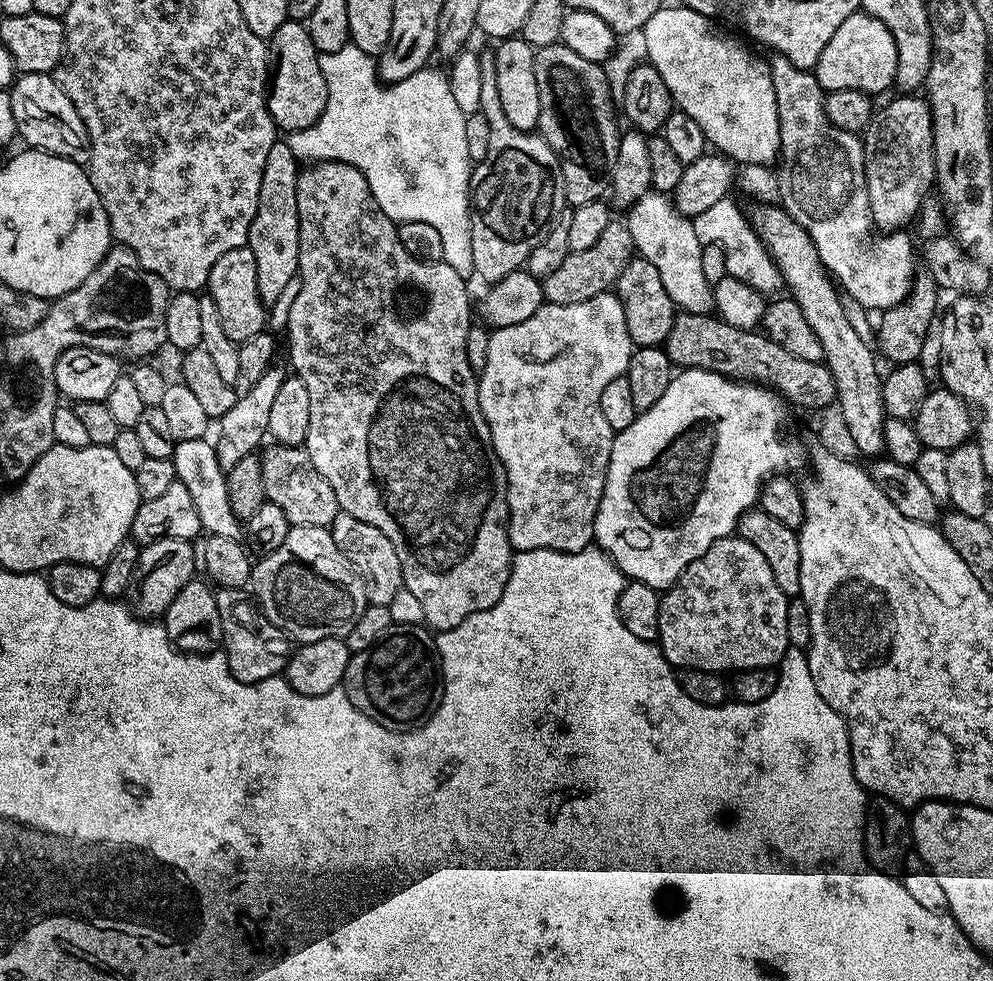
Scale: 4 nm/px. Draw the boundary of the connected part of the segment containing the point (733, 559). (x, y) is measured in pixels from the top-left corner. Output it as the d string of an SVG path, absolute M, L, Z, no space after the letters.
M738 534L727 536L718 542L714 542L714 546L710 546L710 550L706 550L706 554L702 554L702 558L690 562L690 566L686 566L686 570L676 579L676 583L661 595L660 617L658 618L658 630L660 631L658 647L669 664L680 670L697 668L698 670L710 670L721 674L735 674L737 672L749 672L755 668L776 668L790 652L786 628L789 599L790 597L782 590L782 586L778 586L778 582L774 578L774 570L770 570L770 562L766 562L763 554Z

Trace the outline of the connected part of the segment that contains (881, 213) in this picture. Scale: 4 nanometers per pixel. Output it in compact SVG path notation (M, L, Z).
M900 94L884 109L877 111L862 133L864 142L864 173L868 187L868 206L872 223L880 230L900 230L913 223L922 202L924 191L930 188L934 176L932 162L932 115L927 99L920 94Z

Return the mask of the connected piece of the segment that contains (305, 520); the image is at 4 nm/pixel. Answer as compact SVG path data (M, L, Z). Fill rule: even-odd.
M272 446L268 453L263 453L262 482L267 503L282 506L286 510L286 518L293 526L309 524L319 528L328 528L340 510L340 503L330 490L330 482L314 470L314 462L310 462L307 452L300 446Z

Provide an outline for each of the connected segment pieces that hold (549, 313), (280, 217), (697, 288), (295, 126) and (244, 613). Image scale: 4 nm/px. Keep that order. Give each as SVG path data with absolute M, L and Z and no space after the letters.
M611 291L598 294L586 302L574 302L570 306L561 304L540 305L538 311L530 314L526 322L518 322L514 326L497 328L490 335L490 346L486 350L486 366L478 373L478 398L480 409L488 423L492 445L496 457L502 462L506 482L508 483L508 537L516 552L549 548L557 552L581 552L594 540L594 522L598 514L598 506L602 502L602 494L606 486L606 474L610 466L610 450L612 449L613 431L610 422L602 418L602 390L614 382L614 378L625 375L632 357L634 345L626 330L626 314L622 310L622 302Z
M277 138L266 154L266 166L262 170L262 186L258 194L258 210L254 222L250 222L247 247L254 254L258 266L258 294L266 306L271 306L281 296L289 279L300 271L300 223L298 222L298 198L296 179L301 169L287 139Z
M649 190L631 202L628 210L626 223L630 230L630 238L634 238L636 252L643 260L650 262L650 266L657 268L662 282L666 285L666 294L670 294L672 303L676 305L677 309L685 312L707 313L713 307L714 294L704 278L704 274L702 274L702 254L705 245L700 243L692 224L693 221L689 217L683 216L680 209L665 193L655 190Z
M285 20L267 41L270 79L266 84L268 112L277 129L305 132L318 122L326 106L326 78L322 78L320 53L310 38L307 27L299 20Z
M217 587L215 593L220 615L222 651L228 658L230 674L234 674L238 682L247 684L280 676L294 651L294 644L288 633L274 626L274 622L270 622L270 618L264 616L260 605L247 591Z

